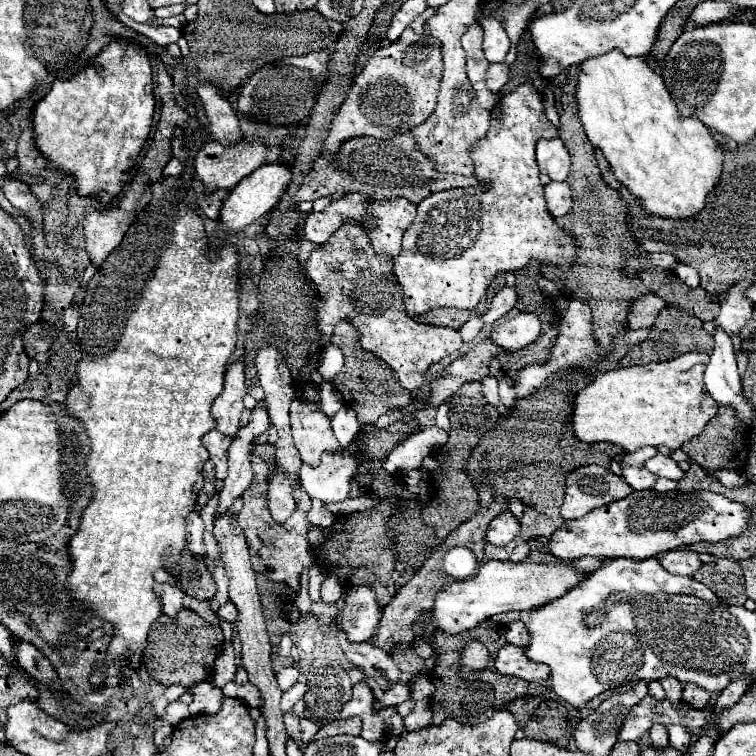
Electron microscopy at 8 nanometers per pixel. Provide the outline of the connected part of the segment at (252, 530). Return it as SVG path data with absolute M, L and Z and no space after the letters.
M252 455L251 465L254 469L254 481L250 487L244 491L242 501L244 507L238 515L238 525L242 527L244 535L246 535L246 543L250 547L250 557L252 557L252 567L256 573L262 573L264 577L268 577L270 581L282 581L286 583L294 593L302 591L302 573L310 571L316 563L314 563L314 555L312 555L312 547L308 543L308 521L306 521L306 511L310 509L310 499L304 493L302 485L296 483L292 486L293 495L302 505L298 507L298 511L284 521L284 527L278 525L270 513L268 513L268 503L266 503L266 487L268 487L268 465L264 463L260 457Z

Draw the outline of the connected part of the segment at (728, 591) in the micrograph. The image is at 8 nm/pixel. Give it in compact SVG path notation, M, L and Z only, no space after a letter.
M718 559L716 563L702 565L694 579L704 583L708 589L714 591L716 597L726 601L728 605L744 605L746 591L744 591L744 575L738 561Z

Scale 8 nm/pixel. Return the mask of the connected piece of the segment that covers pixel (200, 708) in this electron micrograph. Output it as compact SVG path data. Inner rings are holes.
M204 681L204 683L196 683L194 687L190 687L190 691L194 693L194 701L190 703L190 715L200 715L200 713L216 713L222 707L222 691Z

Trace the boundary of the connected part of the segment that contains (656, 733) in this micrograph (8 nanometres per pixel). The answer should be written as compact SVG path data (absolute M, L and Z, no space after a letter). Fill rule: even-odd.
M652 725L650 729L650 739L654 749L666 749L668 747L668 731L664 725Z

